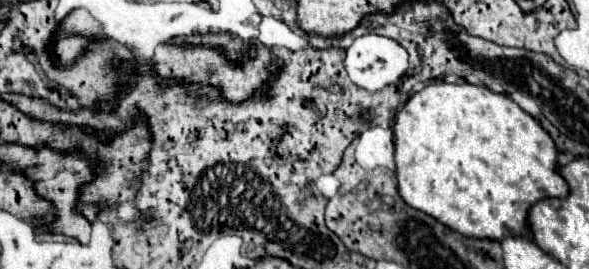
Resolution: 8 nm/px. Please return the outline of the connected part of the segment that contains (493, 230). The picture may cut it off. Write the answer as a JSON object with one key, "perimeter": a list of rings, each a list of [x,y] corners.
{"perimeter":[[[435,83],[435,85],[427,85],[421,91],[413,93],[405,105],[401,107],[401,111],[395,115],[395,123],[393,123],[393,131],[395,131],[395,163],[397,163],[397,183],[399,183],[399,195],[403,197],[403,201],[413,207],[419,209],[435,219],[439,219],[439,223],[451,227],[453,231],[459,231],[461,235],[473,237],[473,239],[503,239],[503,235],[529,235],[529,209],[539,203],[541,199],[547,197],[557,197],[557,199],[565,199],[569,195],[569,185],[567,181],[561,177],[559,163],[557,163],[557,147],[553,143],[553,139],[549,137],[549,133],[539,125],[537,119],[533,119],[529,113],[525,113],[511,97],[503,95],[503,93],[495,93],[483,85],[471,85],[471,83]]]}

